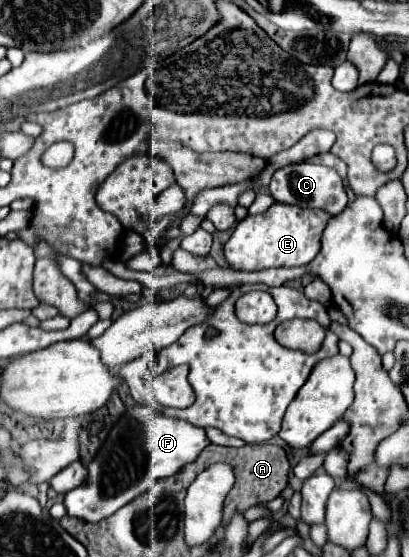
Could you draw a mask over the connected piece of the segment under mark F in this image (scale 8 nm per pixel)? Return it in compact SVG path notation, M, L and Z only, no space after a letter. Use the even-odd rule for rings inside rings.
M136 403L110 429L96 457L86 465L88 479L64 497L68 515L88 523L98 523L114 515L120 507L146 493L154 481L176 475L182 467L196 461L202 449L210 445L204 429L186 421L164 417L144 403Z

